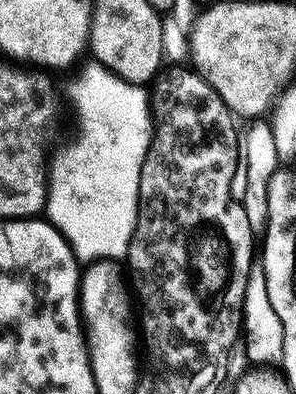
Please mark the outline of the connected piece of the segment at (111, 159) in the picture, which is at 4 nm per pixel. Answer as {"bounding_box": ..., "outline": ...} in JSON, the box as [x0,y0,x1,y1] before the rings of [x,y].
{"bounding_box":[43,61,153,263],"outline":[[[86,61],[69,85],[69,101],[77,116],[77,138],[70,145],[63,146],[48,162],[43,213],[49,224],[65,237],[78,262],[92,263],[129,256],[131,235],[137,222],[139,175],[153,137],[153,119],[149,112],[149,99],[142,86],[116,77],[97,61]]]}

